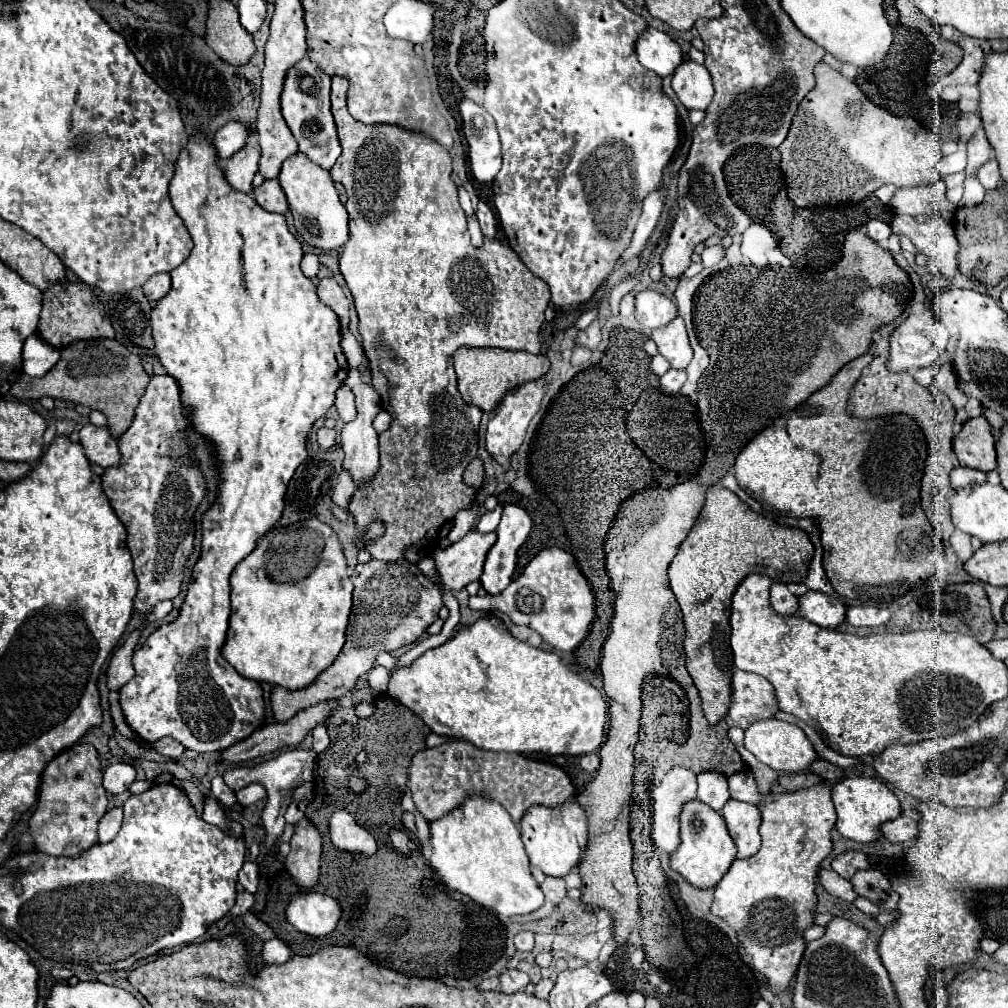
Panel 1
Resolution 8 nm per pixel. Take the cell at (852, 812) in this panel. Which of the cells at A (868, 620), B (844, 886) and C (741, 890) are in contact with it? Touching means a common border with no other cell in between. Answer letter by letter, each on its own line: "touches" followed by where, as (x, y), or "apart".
A: apart
B: apart
C: touches (833, 805)

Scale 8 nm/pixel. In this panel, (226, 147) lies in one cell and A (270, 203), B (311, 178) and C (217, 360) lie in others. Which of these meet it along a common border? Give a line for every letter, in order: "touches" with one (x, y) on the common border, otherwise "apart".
A: apart
B: apart
C: touches (214, 149)

